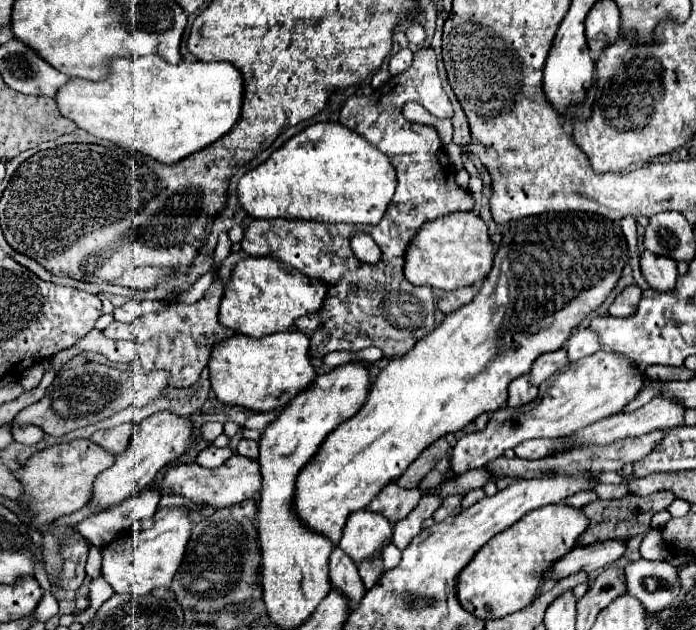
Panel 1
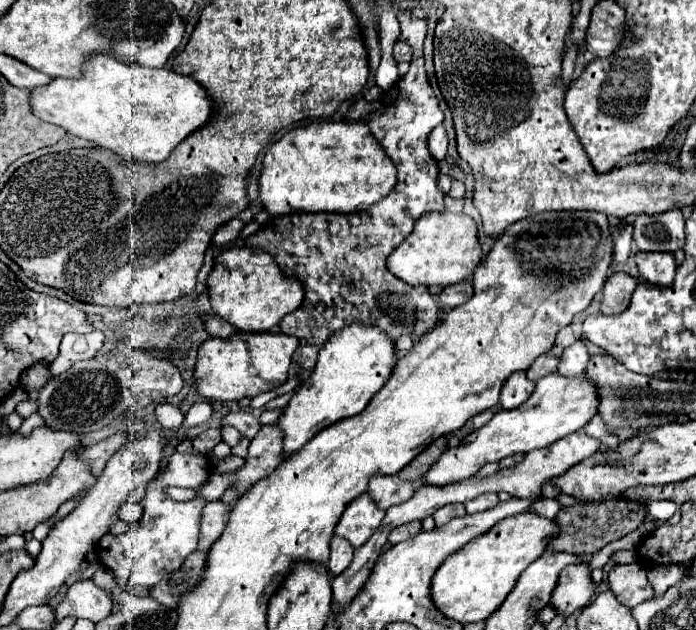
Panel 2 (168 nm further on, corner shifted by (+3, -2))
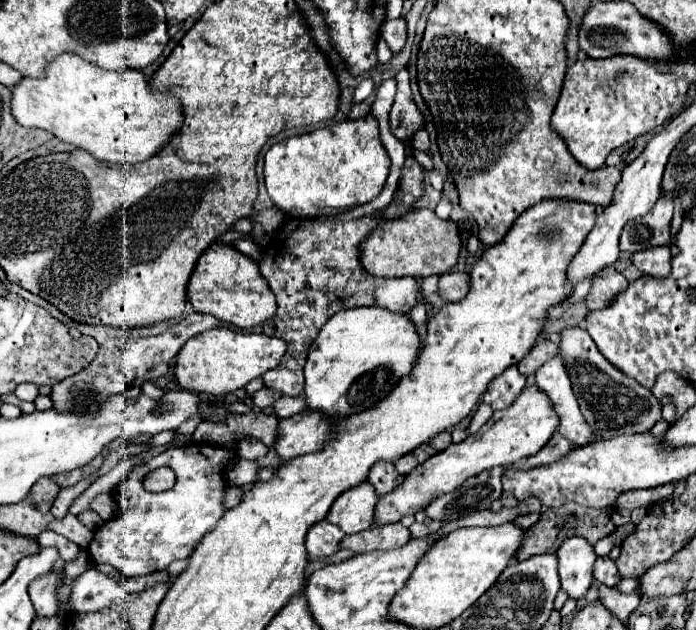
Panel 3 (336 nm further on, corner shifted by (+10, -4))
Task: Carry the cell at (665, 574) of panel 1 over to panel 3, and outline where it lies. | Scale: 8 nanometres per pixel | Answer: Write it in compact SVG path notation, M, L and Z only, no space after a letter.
M599 557L599 559L597 559L595 569L593 569L593 577L595 577L599 583L611 587L611 589L621 581L621 573L619 573L619 569L615 567L615 563L613 563L609 557Z

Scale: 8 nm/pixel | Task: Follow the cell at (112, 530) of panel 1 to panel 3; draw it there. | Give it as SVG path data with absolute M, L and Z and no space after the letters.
M103 493L103 495L97 495L97 497L93 499L91 509L93 509L95 513L99 513L101 519L111 521L111 519L119 513L119 503L115 503L115 499L113 499L111 495Z

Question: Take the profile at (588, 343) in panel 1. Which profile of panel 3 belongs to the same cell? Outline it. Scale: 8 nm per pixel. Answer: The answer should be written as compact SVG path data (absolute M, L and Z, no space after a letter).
M561 357L549 359L541 369L535 373L537 387L545 391L561 419L559 433L569 437L575 445L587 445L593 443L593 431L589 429L581 411L577 397L573 394L569 373L565 369L565 363Z

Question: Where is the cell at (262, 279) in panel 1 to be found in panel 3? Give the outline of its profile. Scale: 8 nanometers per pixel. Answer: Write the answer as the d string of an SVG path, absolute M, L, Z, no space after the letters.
M221 241L209 245L209 249L205 249L199 257L187 285L187 297L197 313L213 315L239 329L263 325L269 317L273 317L273 313L277 313L275 297L265 277L261 275L259 265L251 257L237 251L233 245Z

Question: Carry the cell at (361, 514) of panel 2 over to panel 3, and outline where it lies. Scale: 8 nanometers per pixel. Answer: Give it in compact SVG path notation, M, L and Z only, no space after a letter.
M365 481L363 485L357 485L337 497L333 503L331 511L327 513L327 519L343 529L347 535L365 531L373 525L375 519L375 505L377 505L377 495L373 485Z

